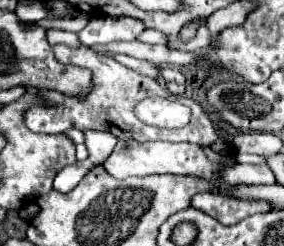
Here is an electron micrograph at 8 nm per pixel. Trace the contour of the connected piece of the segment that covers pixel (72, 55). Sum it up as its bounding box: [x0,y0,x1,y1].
[26,45,216,147]

